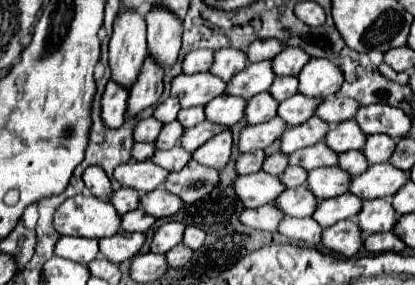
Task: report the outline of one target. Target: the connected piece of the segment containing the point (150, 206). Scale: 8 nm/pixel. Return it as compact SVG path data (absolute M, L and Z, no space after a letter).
M162 186L152 190L152 192L146 192L140 196L140 208L154 216L154 218L166 218L166 216L172 216L176 214L180 208L182 208L182 200L178 200L178 196L166 192Z

